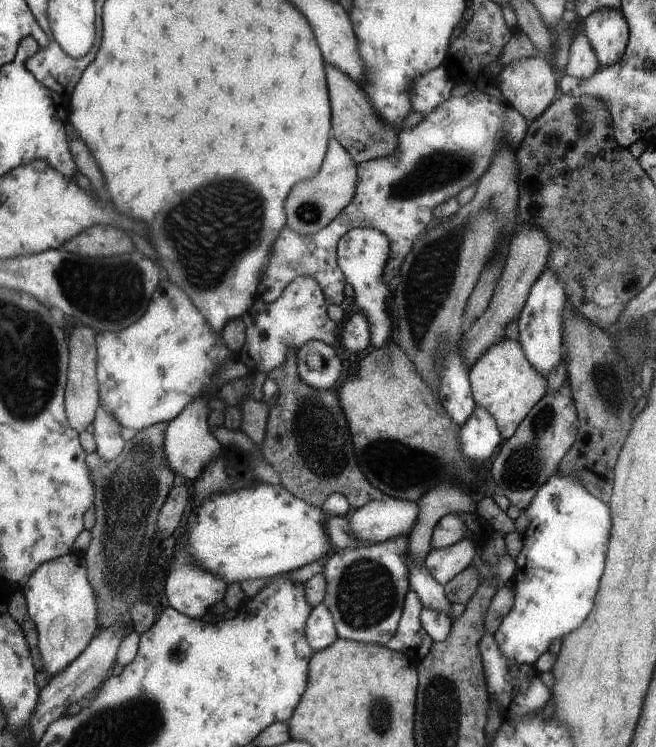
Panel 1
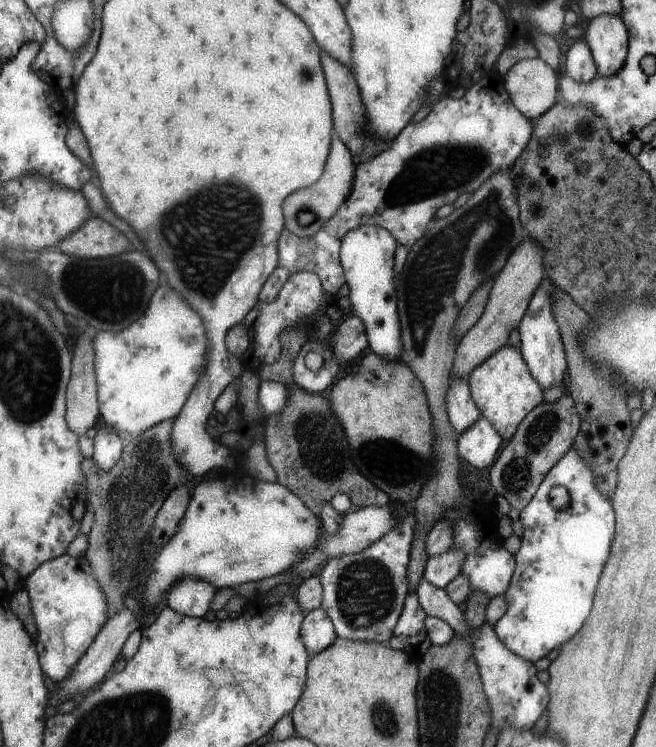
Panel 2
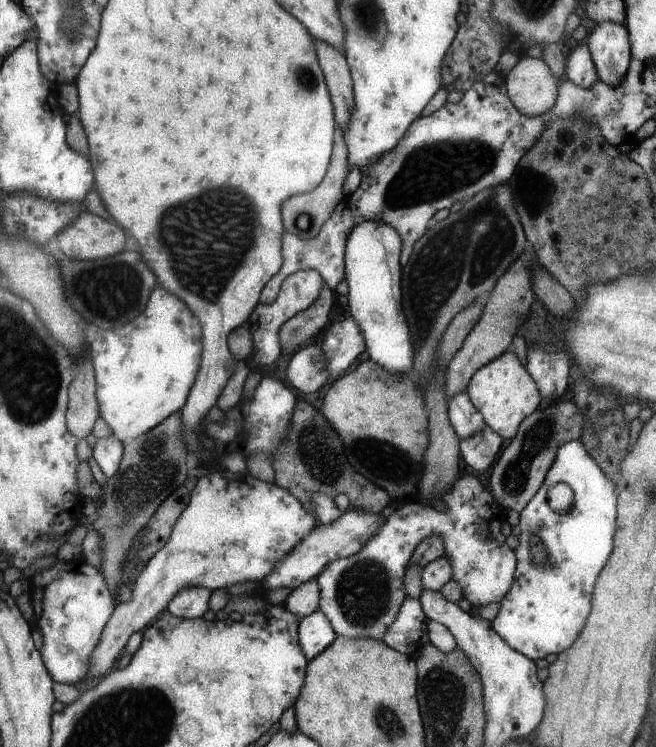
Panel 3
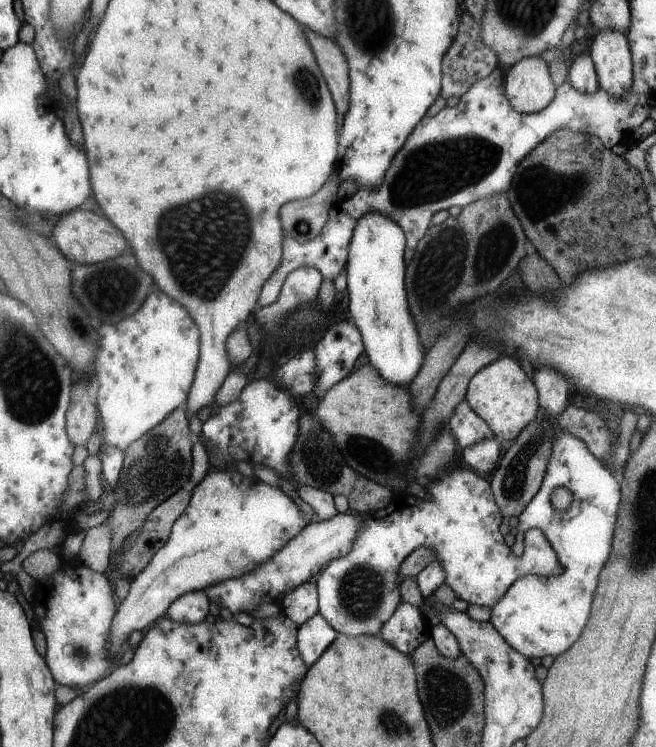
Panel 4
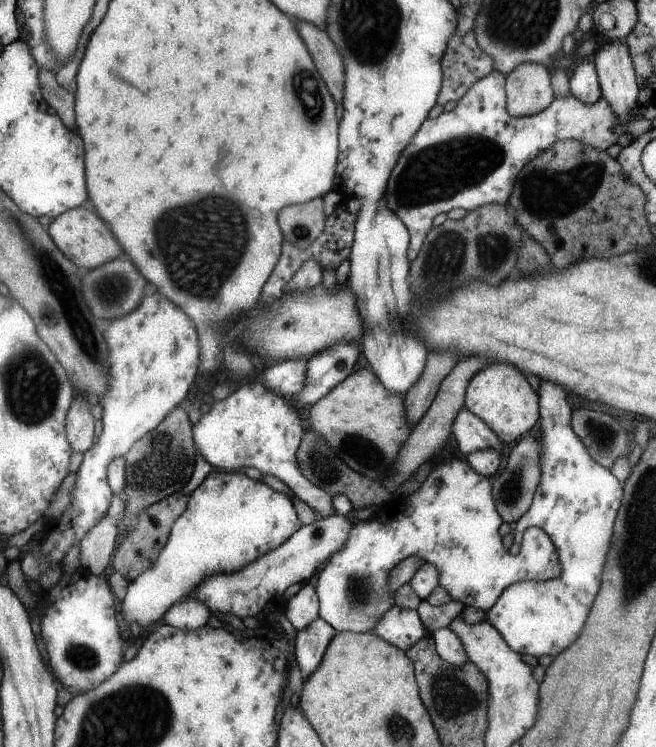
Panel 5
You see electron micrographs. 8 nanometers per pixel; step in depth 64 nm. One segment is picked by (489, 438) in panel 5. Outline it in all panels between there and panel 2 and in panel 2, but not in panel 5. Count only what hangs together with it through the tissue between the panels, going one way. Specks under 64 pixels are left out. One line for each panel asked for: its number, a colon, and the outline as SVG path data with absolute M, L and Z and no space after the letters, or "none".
2: M463 378L449 380L449 388L445 394L445 410L447 410L449 424L457 436L463 430L467 430L481 416L471 400L467 380L463 380Z
3: M467 390L455 394L447 402L447 416L449 416L449 422L453 424L459 440L473 436L475 432L483 430L483 426L485 426L485 420L481 418L477 408L473 406Z
4: M461 400L461 402L453 408L453 412L451 412L447 424L449 424L451 434L453 434L453 438L455 438L455 442L457 442L457 446L459 446L461 450L465 450L467 446L471 446L471 444L475 444L475 442L483 442L483 440L495 438L495 434L493 434L491 428L485 424L485 420L483 420L479 414L475 414L475 412L467 406L465 400Z

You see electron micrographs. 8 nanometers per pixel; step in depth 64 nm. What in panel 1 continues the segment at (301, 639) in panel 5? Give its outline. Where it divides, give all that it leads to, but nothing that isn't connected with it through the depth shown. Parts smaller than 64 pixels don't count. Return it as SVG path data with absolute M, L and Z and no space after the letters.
M319 602L317 606L311 608L303 628L305 628L305 640L313 654L331 646L339 638L335 632L335 626L333 626L333 618L331 618L329 610L323 606L323 602Z

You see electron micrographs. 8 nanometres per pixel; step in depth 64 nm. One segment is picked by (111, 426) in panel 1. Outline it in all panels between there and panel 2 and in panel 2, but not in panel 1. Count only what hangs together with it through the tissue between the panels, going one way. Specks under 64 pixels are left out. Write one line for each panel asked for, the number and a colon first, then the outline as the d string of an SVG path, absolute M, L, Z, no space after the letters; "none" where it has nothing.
2: M99 428L93 436L93 462L99 470L109 470L115 462L123 458L123 448L125 442L115 432Z

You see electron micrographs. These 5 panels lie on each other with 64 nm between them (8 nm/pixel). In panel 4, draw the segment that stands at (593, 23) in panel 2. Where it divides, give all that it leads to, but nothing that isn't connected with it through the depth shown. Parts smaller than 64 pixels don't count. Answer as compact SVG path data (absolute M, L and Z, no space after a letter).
M597 32L589 46L589 58L595 66L599 88L611 98L625 98L629 94L633 74L633 54L625 32Z

